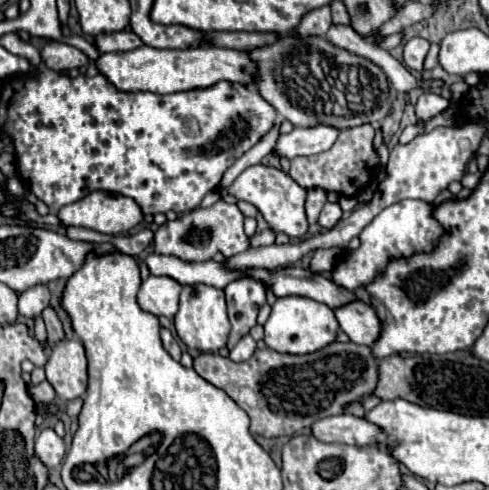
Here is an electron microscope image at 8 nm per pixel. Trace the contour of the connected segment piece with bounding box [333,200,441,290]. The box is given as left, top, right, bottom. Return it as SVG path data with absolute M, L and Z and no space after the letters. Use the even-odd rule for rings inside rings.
M401 200L401 202L381 210L371 220L371 224L367 224L363 228L363 232L359 234L359 240L361 240L359 248L353 250L353 252L343 254L337 260L337 266L335 266L335 272L333 272L335 284L339 284L347 290L355 290L357 286L365 286L377 274L381 274L385 264L391 258L411 256L415 252L431 250L435 244L427 242L427 232L433 232L435 240L441 236L441 228L439 228L437 220L431 218L431 210L433 210L433 206L423 202L423 200Z

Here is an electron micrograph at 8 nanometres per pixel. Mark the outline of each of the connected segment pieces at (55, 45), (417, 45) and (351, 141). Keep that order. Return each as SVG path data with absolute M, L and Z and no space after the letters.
M49 42L41 50L41 58L47 64L47 68L51 68L51 70L71 70L71 68L87 66L91 62L87 58L87 54L83 54L81 50L65 44L65 42Z
M411 38L407 44L405 44L405 50L403 50L403 58L405 58L405 64L407 68L413 68L413 70L419 70L423 72L423 58L429 50L429 42L423 40L423 38Z
M371 124L347 128L339 134L331 150L315 156L307 156L307 158L299 158L299 156L293 158L289 174L295 178L299 186L307 190L319 186L321 190L335 192L339 196L357 196L361 190L365 190L373 182L373 178L381 170L381 160L379 160L379 152L373 146L373 136L375 136L375 130Z

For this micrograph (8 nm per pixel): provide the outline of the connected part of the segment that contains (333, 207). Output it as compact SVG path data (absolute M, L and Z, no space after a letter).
M327 202L321 211L321 216L319 216L319 224L329 230L341 220L341 216L343 216L343 211L339 204Z

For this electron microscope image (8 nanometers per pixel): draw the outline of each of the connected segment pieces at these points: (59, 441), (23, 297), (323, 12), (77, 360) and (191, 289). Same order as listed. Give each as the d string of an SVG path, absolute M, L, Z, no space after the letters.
M45 428L41 436L35 440L35 454L41 458L43 464L47 464L49 468L55 468L57 464L61 464L65 456L63 438L59 438L51 428Z
M35 284L33 288L27 288L19 294L19 314L33 318L43 312L51 302L51 292L45 284Z
M323 6L323 8L311 10L309 14L303 16L297 32L299 32L301 36L325 36L331 24L333 24L333 22L331 22L329 6Z
M65 340L51 348L49 362L45 364L47 380L57 396L65 402L85 396L87 392L87 358L79 340Z
M193 284L183 286L179 310L175 314L175 330L179 338L199 352L217 352L225 346L229 336L229 318L227 318L227 306L225 306L225 292L207 284Z

